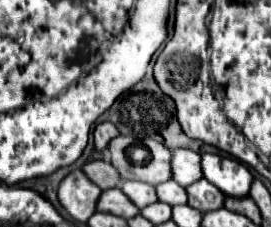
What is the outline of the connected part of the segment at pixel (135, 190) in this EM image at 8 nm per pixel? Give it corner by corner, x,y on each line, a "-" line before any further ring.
125,180
121,184
121,190
127,194
127,198
141,210
143,206
151,204
157,200
157,194
155,194
155,188
145,184
145,182
137,182
137,180

